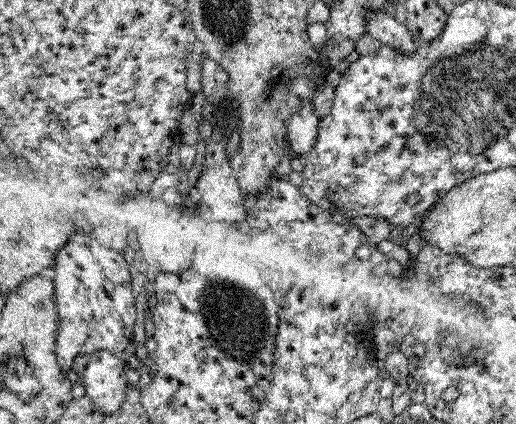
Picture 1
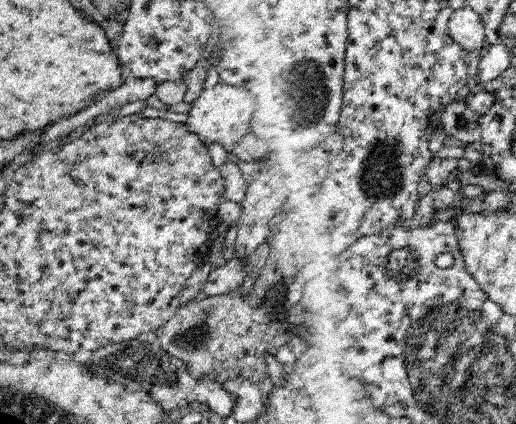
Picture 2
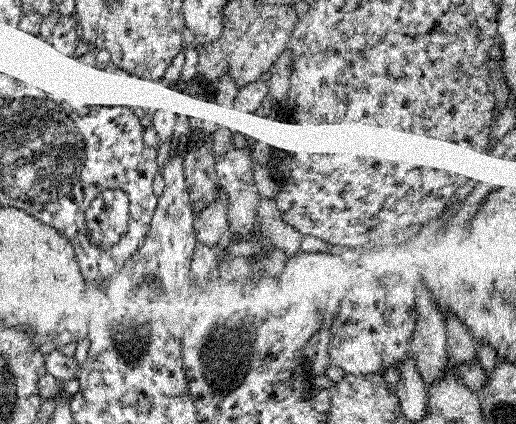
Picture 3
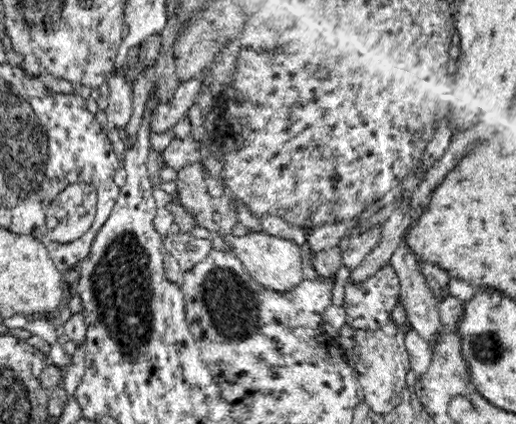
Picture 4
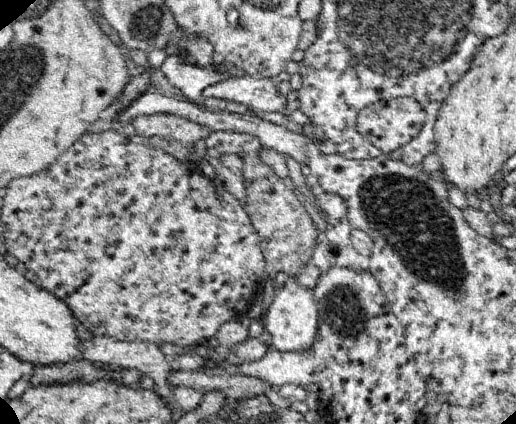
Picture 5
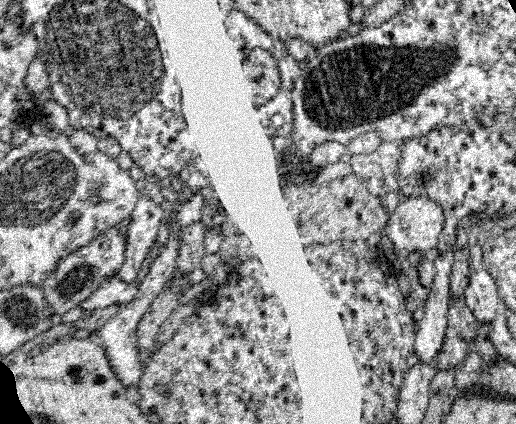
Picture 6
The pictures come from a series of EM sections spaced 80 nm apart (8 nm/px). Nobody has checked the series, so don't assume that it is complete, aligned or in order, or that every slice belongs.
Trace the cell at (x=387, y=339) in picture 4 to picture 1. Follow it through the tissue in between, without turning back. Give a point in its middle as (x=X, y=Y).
(x=105, y=382)

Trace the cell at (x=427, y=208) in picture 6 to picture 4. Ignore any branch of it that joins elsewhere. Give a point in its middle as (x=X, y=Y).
(x=270, y=262)

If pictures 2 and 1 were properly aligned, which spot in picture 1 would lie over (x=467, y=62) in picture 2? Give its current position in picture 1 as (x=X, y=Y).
(x=380, y=398)

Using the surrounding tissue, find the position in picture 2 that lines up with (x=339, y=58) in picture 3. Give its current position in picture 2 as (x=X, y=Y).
(x=137, y=281)

